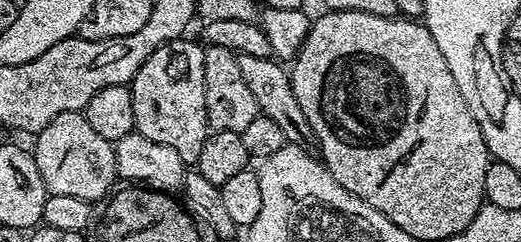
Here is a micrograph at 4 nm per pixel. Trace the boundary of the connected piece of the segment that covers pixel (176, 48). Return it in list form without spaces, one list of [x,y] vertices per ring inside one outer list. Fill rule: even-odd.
[[[191,38],[170,40],[160,46],[140,66],[128,87],[132,94],[132,114],[137,132],[152,142],[172,146],[180,154],[183,164],[197,165],[200,150],[208,135],[206,107],[204,106],[204,54],[206,48]]]

